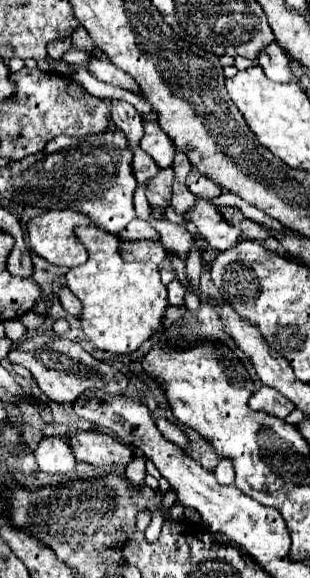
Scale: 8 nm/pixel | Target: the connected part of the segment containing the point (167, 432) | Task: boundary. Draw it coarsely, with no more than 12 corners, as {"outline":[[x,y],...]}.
{"outline":[[167,418],[155,424],[167,440],[187,448],[189,438]]}

